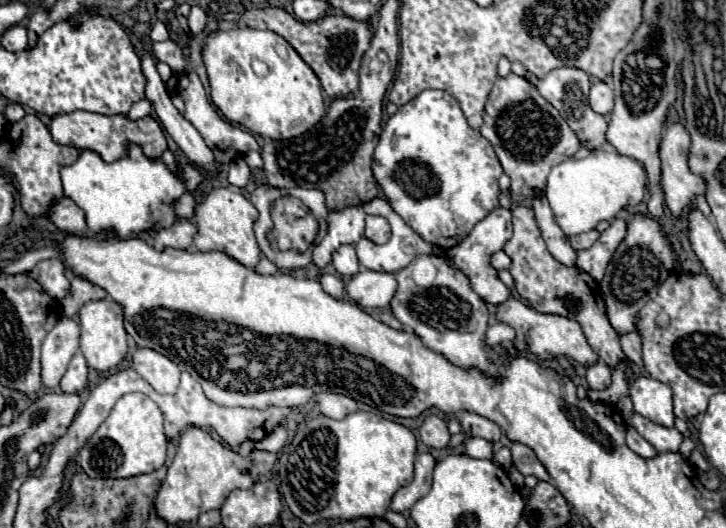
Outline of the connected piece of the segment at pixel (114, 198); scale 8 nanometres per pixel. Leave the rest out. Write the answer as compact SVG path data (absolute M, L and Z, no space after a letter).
M130 146L128 156L112 164L106 164L96 152L84 150L74 164L62 168L62 184L64 196L72 198L86 212L92 234L112 232L122 240L170 228L176 222L174 202L184 194L182 180L172 174L162 160L146 158L140 146Z

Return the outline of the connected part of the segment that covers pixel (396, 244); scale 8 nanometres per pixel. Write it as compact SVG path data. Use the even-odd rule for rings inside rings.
M396 216L392 238L386 244L376 246L368 238L362 238L356 244L356 254L360 264L368 270L396 272L406 268L418 254L434 254L434 244L424 242L416 232L412 232L412 228L404 224L400 216Z

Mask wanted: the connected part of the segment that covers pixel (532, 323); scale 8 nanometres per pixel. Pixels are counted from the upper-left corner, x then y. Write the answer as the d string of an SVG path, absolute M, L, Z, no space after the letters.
M508 298L504 304L498 304L496 306L496 318L516 330L516 340L512 342L514 348L516 348L516 354L518 354L518 344L524 344L526 350L530 350L536 356L536 360L542 360L542 362L554 360L558 356L566 356L566 358L572 358L572 360L576 360L584 366L596 364L596 352L586 342L586 338L582 334L582 328L578 326L576 320L556 316L556 314L536 312L534 308L522 304L516 298Z

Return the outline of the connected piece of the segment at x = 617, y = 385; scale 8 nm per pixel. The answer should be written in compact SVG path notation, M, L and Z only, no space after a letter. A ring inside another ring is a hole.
M618 364L614 368L614 374L612 374L612 386L602 390L602 392L594 392L588 390L588 398L592 402L602 402L602 404L616 404L626 392L628 392L628 364Z

